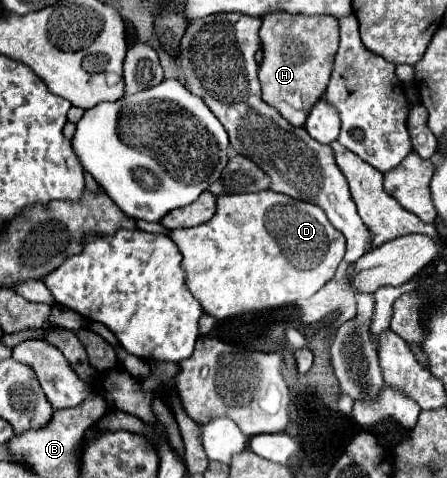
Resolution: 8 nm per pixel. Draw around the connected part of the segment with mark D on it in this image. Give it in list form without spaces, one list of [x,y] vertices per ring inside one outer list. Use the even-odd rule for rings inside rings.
[[[271,189],[259,193],[217,195],[217,211],[207,223],[191,229],[175,229],[169,235],[183,255],[181,267],[185,271],[187,289],[201,303],[203,311],[215,319],[243,315],[247,311],[275,309],[307,299],[335,275],[337,265],[345,255],[345,237],[341,237],[329,223],[321,207]]]

